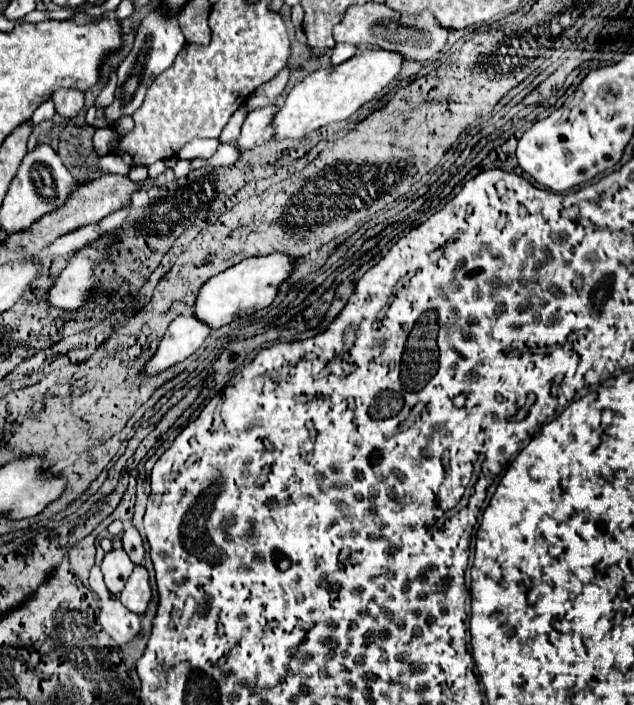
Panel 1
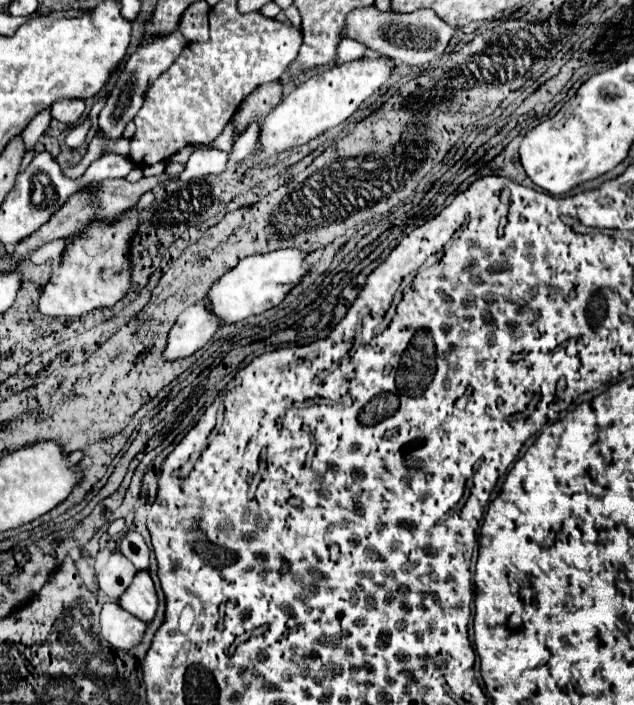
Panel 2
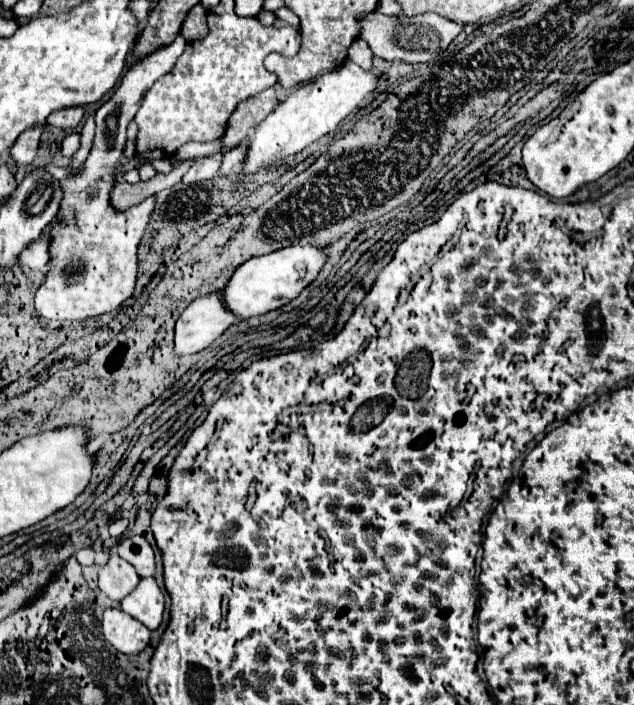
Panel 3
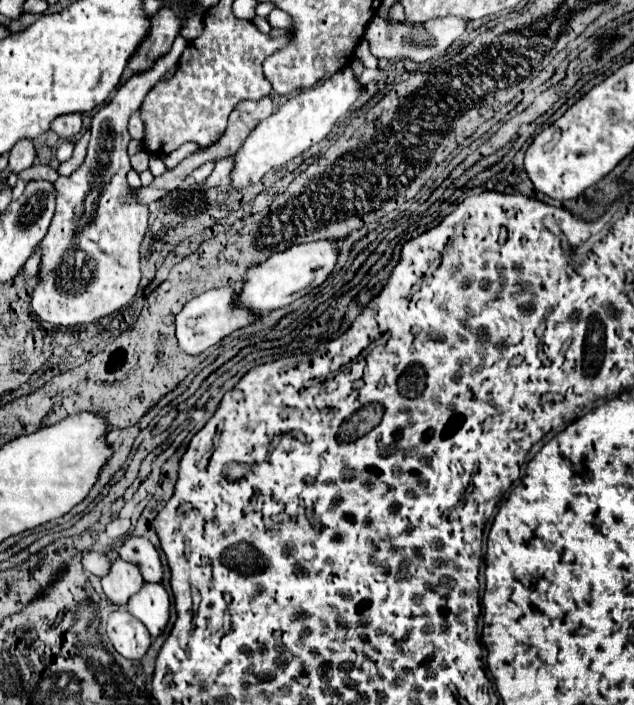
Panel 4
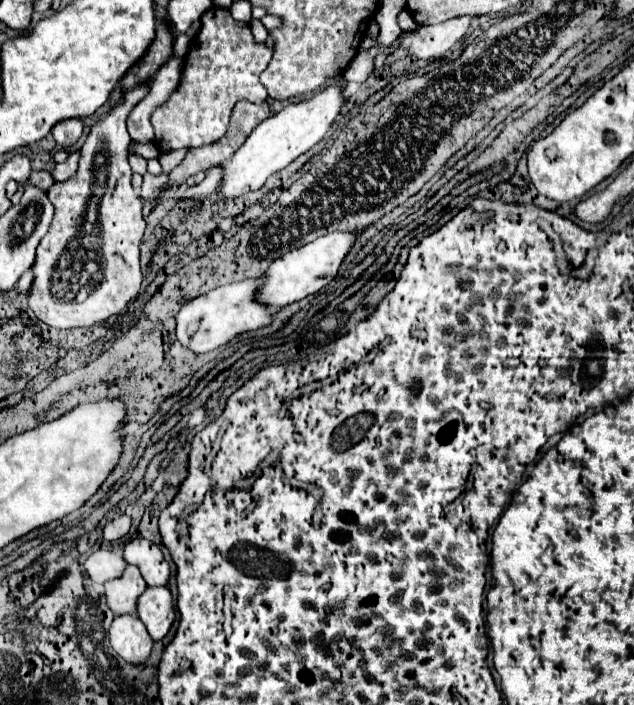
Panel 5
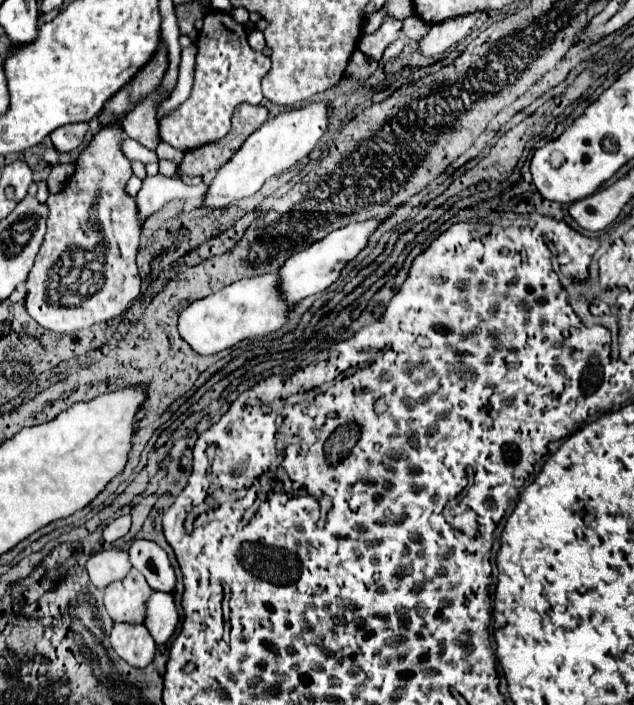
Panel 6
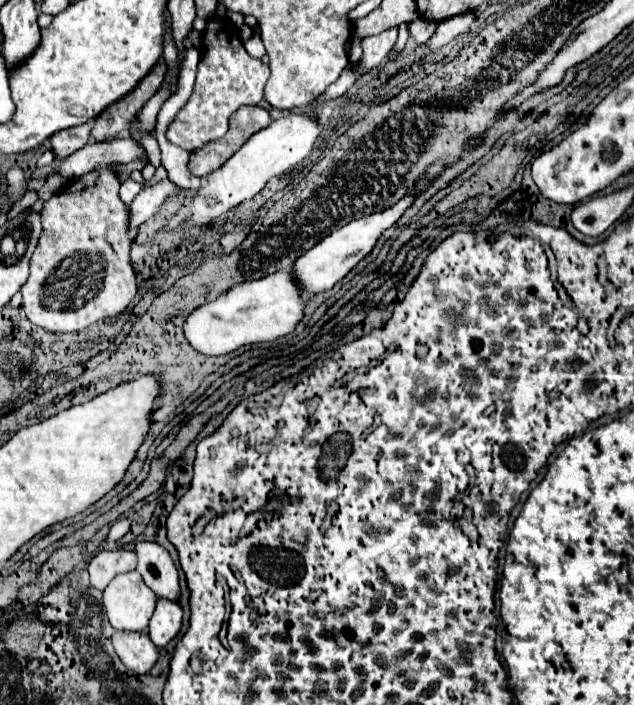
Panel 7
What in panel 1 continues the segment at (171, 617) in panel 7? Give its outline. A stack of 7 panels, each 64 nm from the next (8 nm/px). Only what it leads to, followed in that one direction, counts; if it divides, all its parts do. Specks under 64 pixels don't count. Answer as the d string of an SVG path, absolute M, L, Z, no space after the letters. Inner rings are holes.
M136 564L124 590L120 592L120 602L128 610L132 610L136 614L144 614L150 596L152 596L152 590L150 590L150 582L148 582L148 570L142 564Z

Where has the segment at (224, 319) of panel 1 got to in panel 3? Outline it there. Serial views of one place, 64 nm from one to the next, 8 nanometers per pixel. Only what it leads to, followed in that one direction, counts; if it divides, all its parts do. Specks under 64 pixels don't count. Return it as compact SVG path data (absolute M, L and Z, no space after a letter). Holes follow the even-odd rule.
M296 246L294 250L276 250L266 256L256 256L240 264L220 290L222 304L238 318L252 318L276 310L294 300L322 270L324 250L312 246Z

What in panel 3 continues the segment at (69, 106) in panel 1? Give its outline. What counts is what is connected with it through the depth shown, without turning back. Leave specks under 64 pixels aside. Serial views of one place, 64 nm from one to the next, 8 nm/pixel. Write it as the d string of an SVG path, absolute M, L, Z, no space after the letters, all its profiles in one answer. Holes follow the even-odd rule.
M72 106L72 108L62 108L62 110L56 110L48 116L48 124L52 126L58 126L58 128L70 128L74 130L80 122L82 122L82 116L84 116L84 108L82 106Z

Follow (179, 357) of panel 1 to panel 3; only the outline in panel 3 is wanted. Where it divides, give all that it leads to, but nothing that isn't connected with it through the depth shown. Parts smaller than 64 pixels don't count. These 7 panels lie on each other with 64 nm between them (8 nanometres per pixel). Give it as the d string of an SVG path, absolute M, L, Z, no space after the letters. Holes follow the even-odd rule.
M220 294L196 298L176 322L174 354L186 356L208 348L234 320L236 316L220 304Z

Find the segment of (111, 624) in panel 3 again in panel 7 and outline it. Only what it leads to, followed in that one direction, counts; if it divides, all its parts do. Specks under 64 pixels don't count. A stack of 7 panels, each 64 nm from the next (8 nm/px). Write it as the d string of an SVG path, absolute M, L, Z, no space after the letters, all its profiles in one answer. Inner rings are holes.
M114 632L112 644L124 666L132 672L146 674L158 660L158 648L146 632Z

